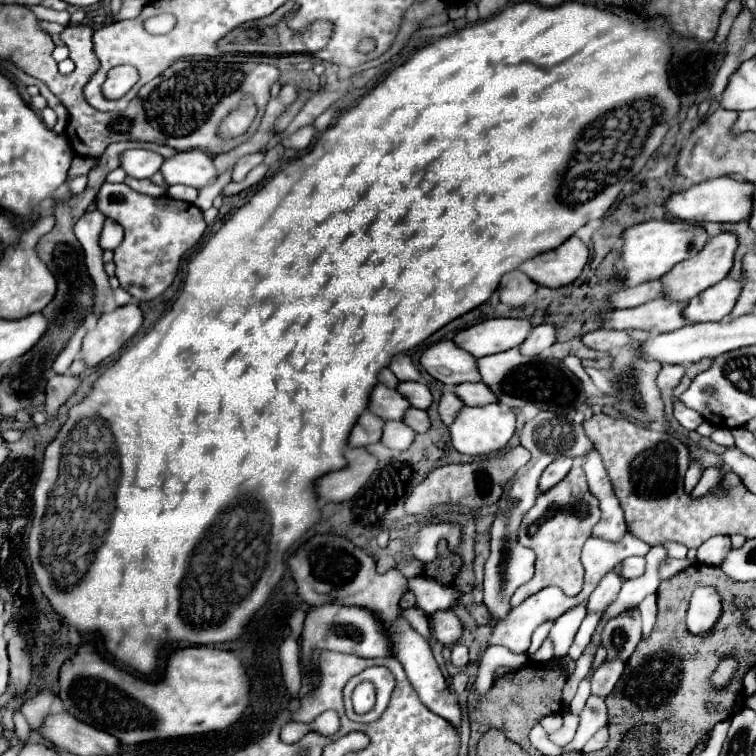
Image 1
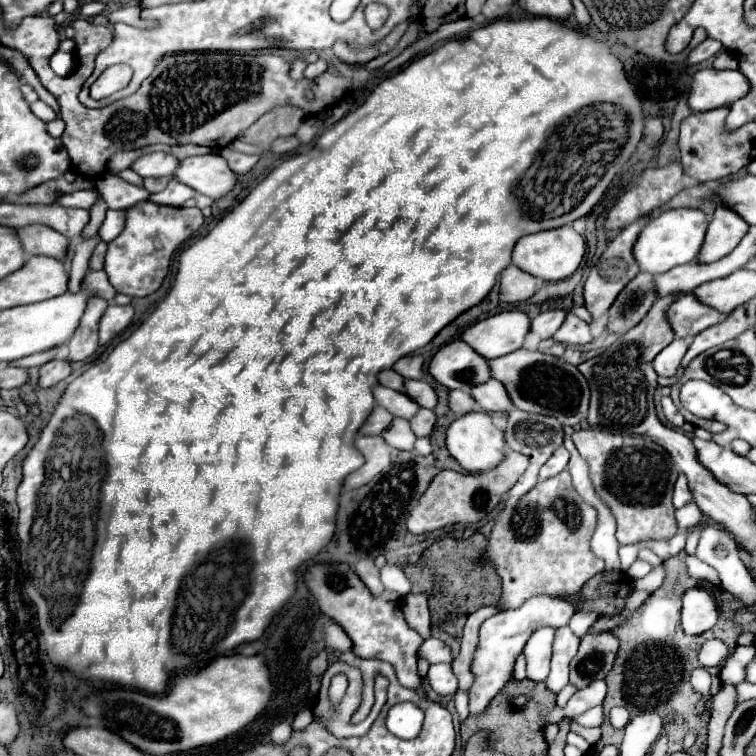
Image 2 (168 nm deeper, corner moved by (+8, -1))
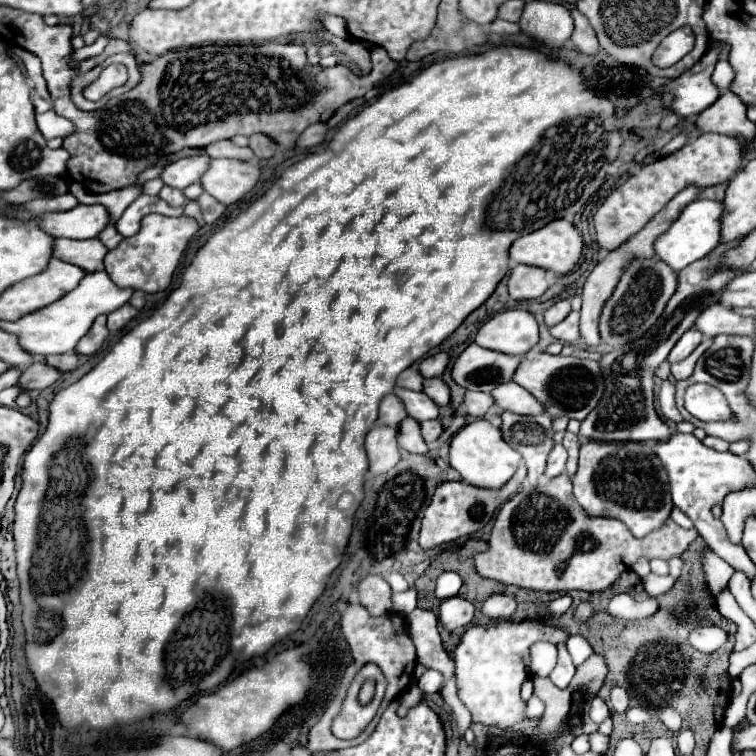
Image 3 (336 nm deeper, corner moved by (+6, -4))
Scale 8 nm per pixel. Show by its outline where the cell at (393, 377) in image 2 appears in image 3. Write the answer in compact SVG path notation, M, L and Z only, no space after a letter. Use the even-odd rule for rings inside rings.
M412 365L412 367L408 367L408 369L404 369L400 375L398 375L398 379L396 379L396 385L398 387L404 387L404 389L410 389L410 391L422 391L422 375L418 373L418 369L416 369L416 365Z

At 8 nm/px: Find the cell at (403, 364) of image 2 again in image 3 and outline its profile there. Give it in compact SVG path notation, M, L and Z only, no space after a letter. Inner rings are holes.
M436 353L432 357L422 359L418 363L418 371L422 373L424 379L428 379L428 377L440 377L444 373L446 365L448 365L448 355L446 353Z

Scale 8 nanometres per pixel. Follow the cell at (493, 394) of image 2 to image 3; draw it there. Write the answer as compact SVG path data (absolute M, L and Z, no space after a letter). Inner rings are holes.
M508 381L506 385L498 385L498 389L492 391L494 403L504 409L504 411L512 411L518 415L540 415L544 413L542 405L520 385Z

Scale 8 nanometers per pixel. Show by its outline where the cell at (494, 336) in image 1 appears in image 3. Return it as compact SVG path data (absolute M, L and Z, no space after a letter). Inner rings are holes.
M508 309L488 319L474 341L498 353L524 355L538 343L538 323L528 311Z

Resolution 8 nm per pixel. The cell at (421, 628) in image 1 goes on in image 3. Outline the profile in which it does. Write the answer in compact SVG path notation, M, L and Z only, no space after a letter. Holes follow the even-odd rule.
M410 685L404 693L402 693L402 705L400 705L400 709L398 709L398 715L404 715L408 709L410 709L410 705L418 705L420 701L422 701L422 691L418 689L418 685Z

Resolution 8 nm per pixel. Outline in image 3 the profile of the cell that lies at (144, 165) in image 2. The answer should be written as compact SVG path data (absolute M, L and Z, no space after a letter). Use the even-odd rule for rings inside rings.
M208 155L178 159L174 163L168 163L160 177L164 179L166 185L174 189L184 189L200 179L200 175L208 169L208 161L210 161Z

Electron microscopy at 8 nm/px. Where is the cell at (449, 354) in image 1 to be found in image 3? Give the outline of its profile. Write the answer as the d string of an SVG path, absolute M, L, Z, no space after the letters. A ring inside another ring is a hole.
M470 343L454 361L452 379L468 391L490 393L500 383L512 379L522 357L504 355Z

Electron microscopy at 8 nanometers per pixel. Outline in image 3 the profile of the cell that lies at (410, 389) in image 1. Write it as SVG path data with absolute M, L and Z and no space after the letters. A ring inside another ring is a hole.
M440 377L434 379L424 379L424 389L422 389L438 407L448 405L450 401L450 389L444 385L444 381Z

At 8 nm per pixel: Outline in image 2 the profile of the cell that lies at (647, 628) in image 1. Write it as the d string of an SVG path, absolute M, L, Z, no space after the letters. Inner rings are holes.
M660 564L646 578L636 580L634 586L636 586L636 590L648 590L648 592L652 592L652 590L656 590L664 582L664 576L666 576L666 568L664 568L664 564Z

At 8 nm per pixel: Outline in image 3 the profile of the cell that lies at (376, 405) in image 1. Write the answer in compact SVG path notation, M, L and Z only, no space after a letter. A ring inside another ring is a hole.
M396 387L392 393L398 393L398 397L402 397L402 403L406 405L408 415L414 417L418 423L438 417L438 407L434 405L434 401L428 395L408 391L408 389L400 389L400 387Z

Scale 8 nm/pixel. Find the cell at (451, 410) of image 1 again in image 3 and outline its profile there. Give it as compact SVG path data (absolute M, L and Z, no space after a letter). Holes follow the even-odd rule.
M470 391L470 393L464 395L464 405L466 405L468 417L478 419L478 417L484 417L486 411L494 405L494 399L492 399L490 393L476 393L476 391Z

